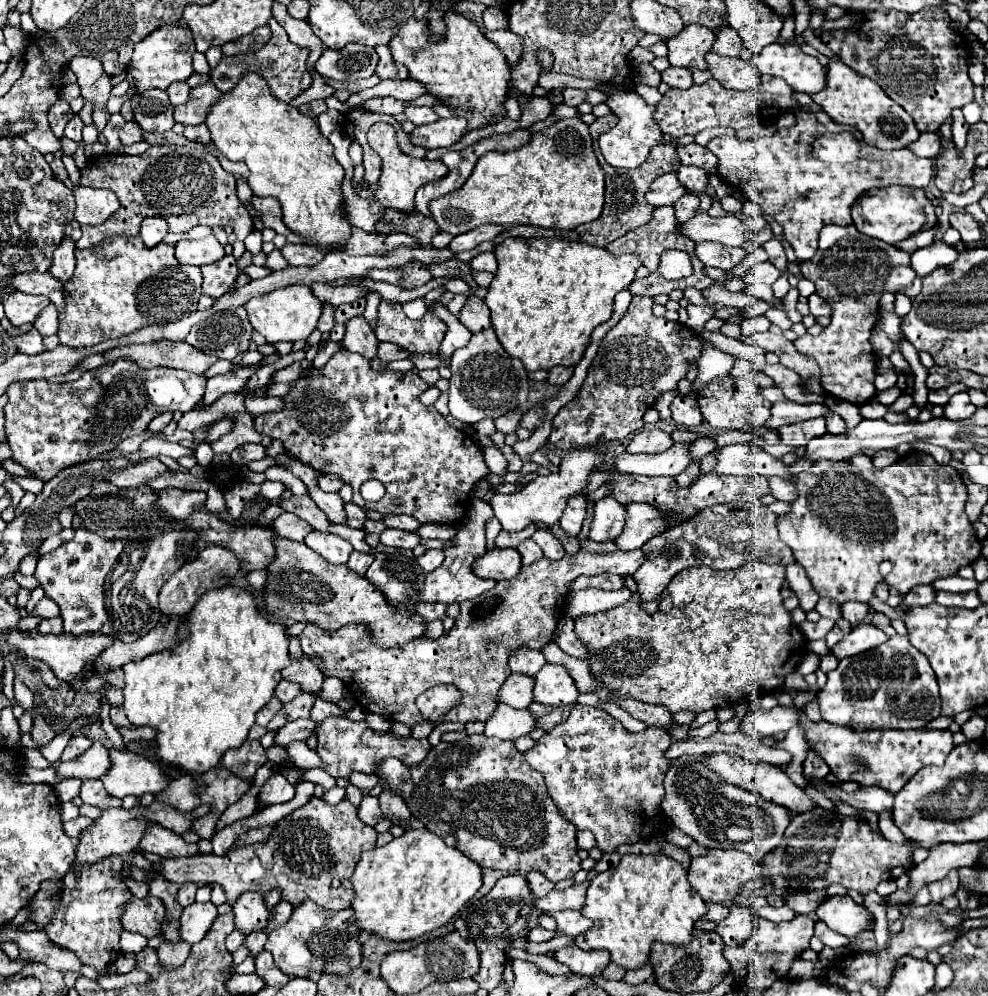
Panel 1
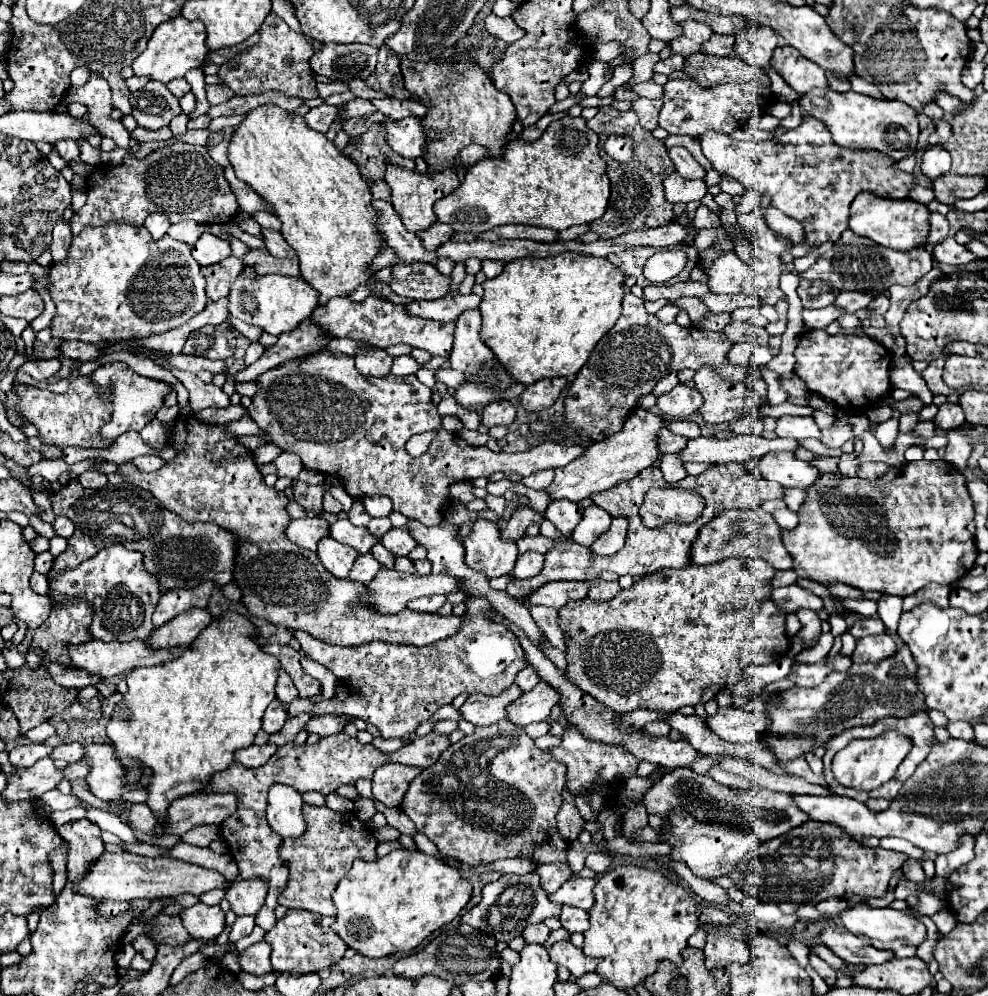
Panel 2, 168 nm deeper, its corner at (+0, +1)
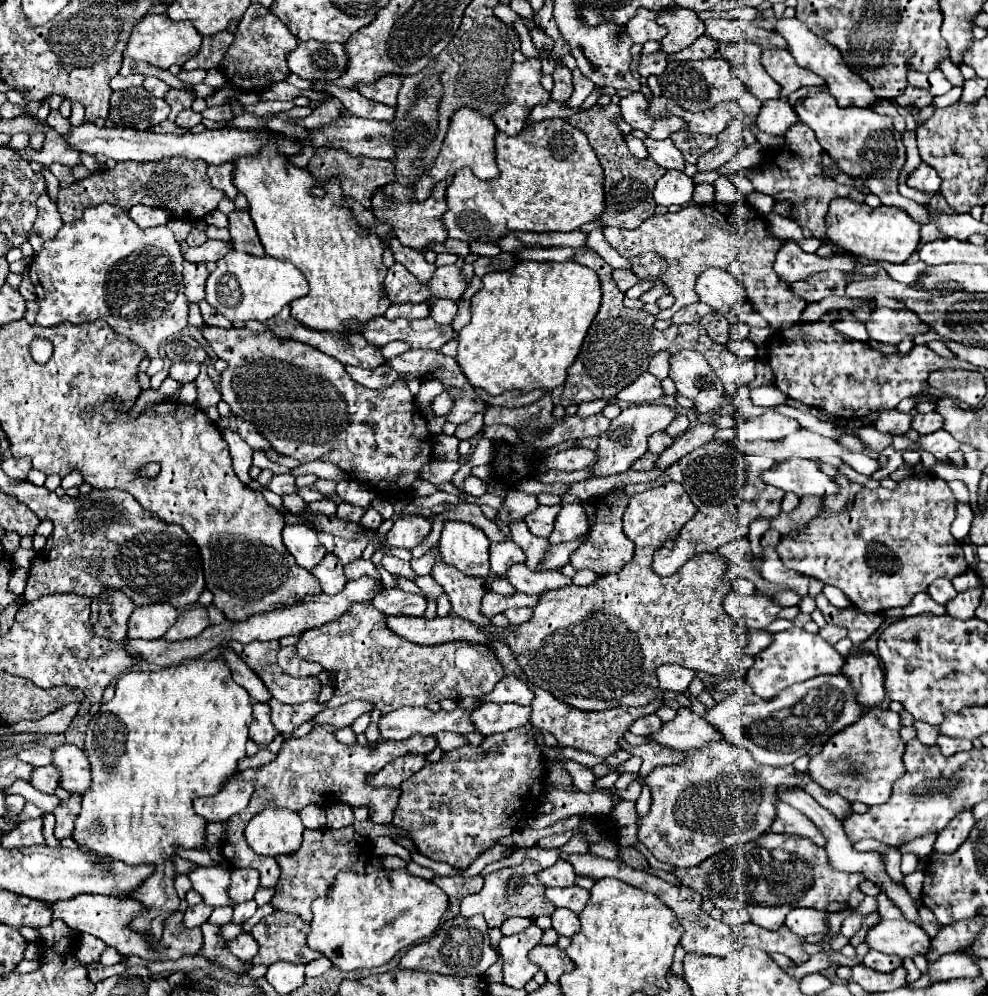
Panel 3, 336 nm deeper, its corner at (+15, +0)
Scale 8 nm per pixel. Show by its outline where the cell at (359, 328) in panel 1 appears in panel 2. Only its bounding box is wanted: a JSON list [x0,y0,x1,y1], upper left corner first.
[355,350,393,376]

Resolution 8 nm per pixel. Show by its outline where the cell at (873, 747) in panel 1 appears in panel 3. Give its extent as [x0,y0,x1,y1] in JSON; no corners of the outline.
[808,707,904,805]

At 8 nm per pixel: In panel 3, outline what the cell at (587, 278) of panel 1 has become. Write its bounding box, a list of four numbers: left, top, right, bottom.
[456,261,600,395]

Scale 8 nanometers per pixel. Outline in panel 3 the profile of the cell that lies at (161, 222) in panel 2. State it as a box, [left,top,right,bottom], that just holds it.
[128,205,168,229]

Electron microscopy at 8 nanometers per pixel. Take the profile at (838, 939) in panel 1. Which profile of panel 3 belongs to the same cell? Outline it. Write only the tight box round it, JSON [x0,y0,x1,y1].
[864,949,902,973]

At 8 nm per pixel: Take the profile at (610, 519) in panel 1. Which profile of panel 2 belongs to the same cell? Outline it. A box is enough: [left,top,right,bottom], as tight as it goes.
[571,506,611,546]

